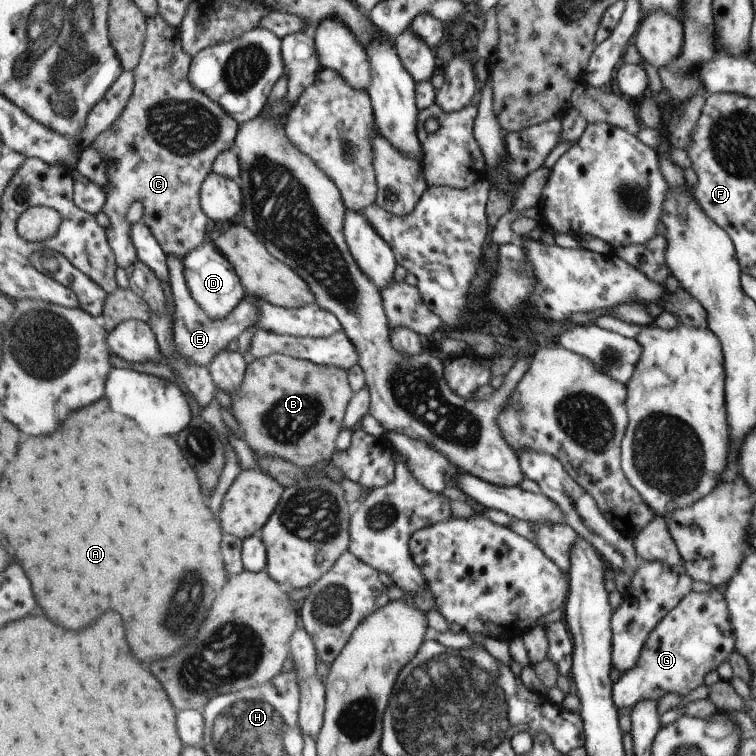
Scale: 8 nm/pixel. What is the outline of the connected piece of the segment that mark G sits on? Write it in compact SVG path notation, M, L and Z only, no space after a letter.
M713 588L711 592L692 591L686 598L682 598L678 606L668 612L667 616L664 616L651 630L636 666L632 670L624 672L618 682L612 685L612 700L619 709L636 706L642 700L659 702L659 698L668 693L677 693L683 698L704 684L704 678L708 672L716 670L720 664L728 662L730 654L736 652L735 644L736 638L732 632L730 612L728 612L724 591L719 588Z

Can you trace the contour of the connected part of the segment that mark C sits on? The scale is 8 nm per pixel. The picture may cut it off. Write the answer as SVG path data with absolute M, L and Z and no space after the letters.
M159 12L148 18L148 36L146 46L143 47L142 61L134 70L134 92L116 122L91 144L108 166L107 199L103 208L110 220L106 237L120 268L128 268L136 260L134 244L128 234L130 226L126 224L124 216L134 202L142 202L144 214L141 220L150 228L166 256L183 259L188 252L208 239L206 225L209 218L204 214L199 200L201 184L213 172L216 157L234 148L241 124L228 116L216 101L190 84L190 65L191 58L184 52L179 29L172 28Z

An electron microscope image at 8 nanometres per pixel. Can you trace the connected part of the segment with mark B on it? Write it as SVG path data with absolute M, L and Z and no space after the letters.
M278 353L247 364L243 384L232 395L231 413L240 425L241 438L256 455L276 456L307 470L317 463L330 461L334 456L342 420L353 394L345 370Z

